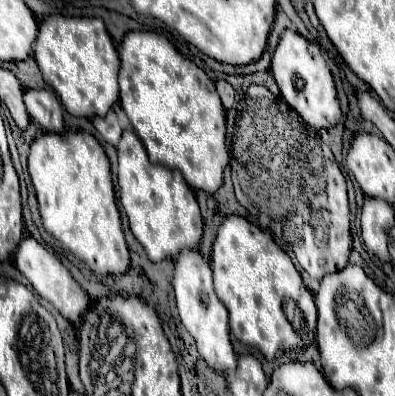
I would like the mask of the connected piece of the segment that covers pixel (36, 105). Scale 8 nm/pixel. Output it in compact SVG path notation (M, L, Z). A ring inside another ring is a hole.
M28 89L24 93L24 103L34 123L38 123L44 131L60 133L64 129L62 107L52 91L34 91Z

